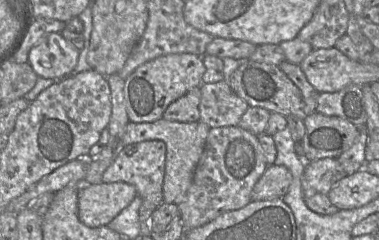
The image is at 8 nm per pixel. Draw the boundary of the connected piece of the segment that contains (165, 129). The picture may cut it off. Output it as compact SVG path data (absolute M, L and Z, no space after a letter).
M161 118L154 122L134 123L129 121L123 135L124 145L147 140L162 140L166 145L165 174L163 181L163 201L178 203L188 192L195 168L204 151L210 127L202 121L178 122Z

